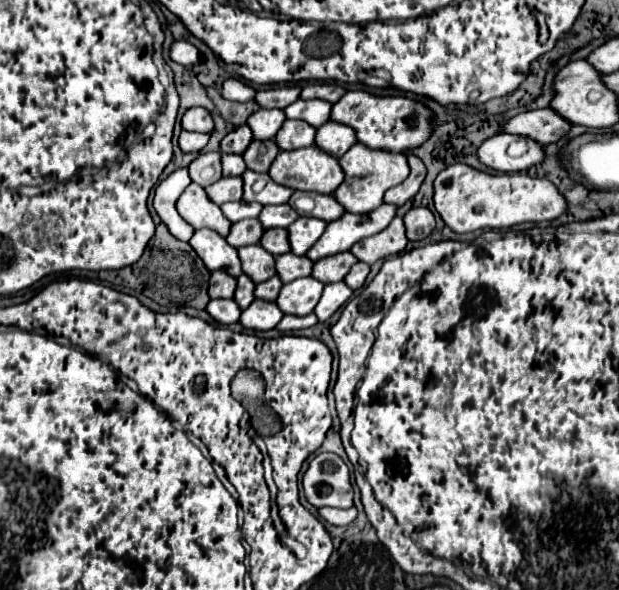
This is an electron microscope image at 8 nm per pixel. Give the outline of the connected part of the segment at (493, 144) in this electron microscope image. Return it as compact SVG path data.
M497 134L497 136L491 136L489 140L485 140L481 146L479 146L479 162L491 170L497 170L497 172L521 172L537 162L543 160L543 146L535 144L535 142L529 142L529 148L525 154L513 158L507 154L507 146L515 140L515 136L511 134Z

